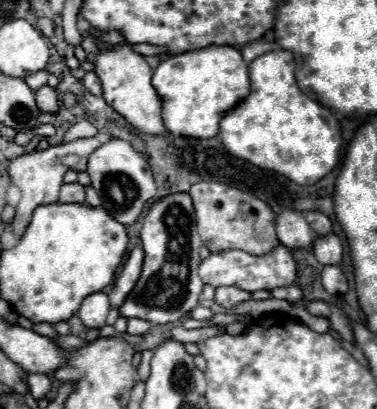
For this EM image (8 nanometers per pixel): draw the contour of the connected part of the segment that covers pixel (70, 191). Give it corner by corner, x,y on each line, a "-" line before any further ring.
64,183
58,195
60,203
84,203
84,187
80,183

